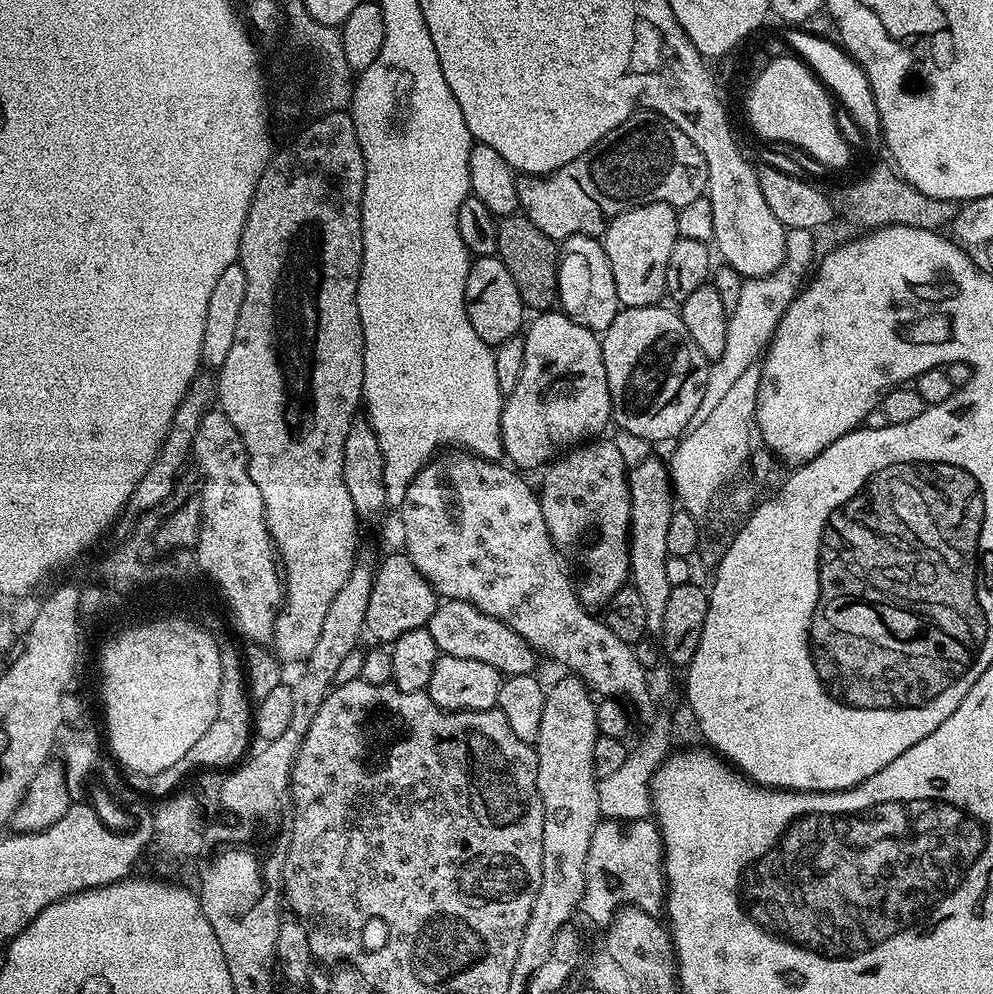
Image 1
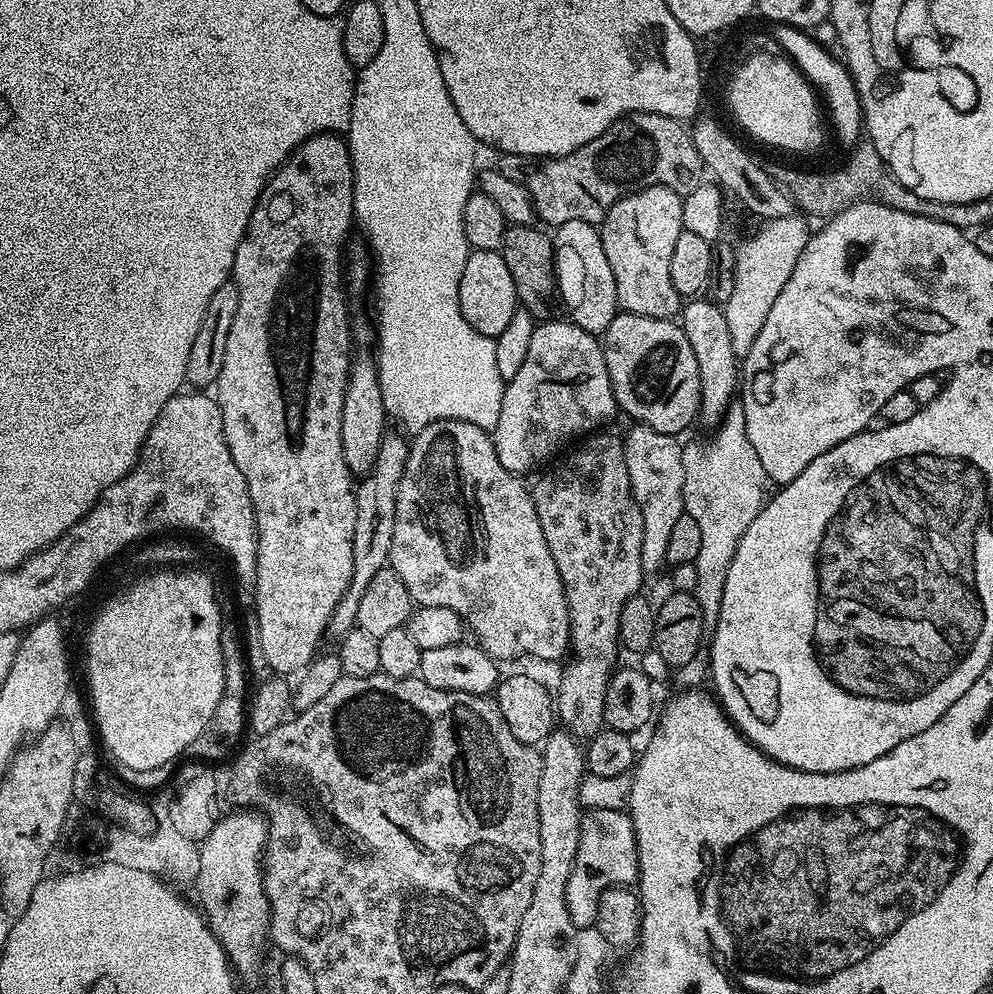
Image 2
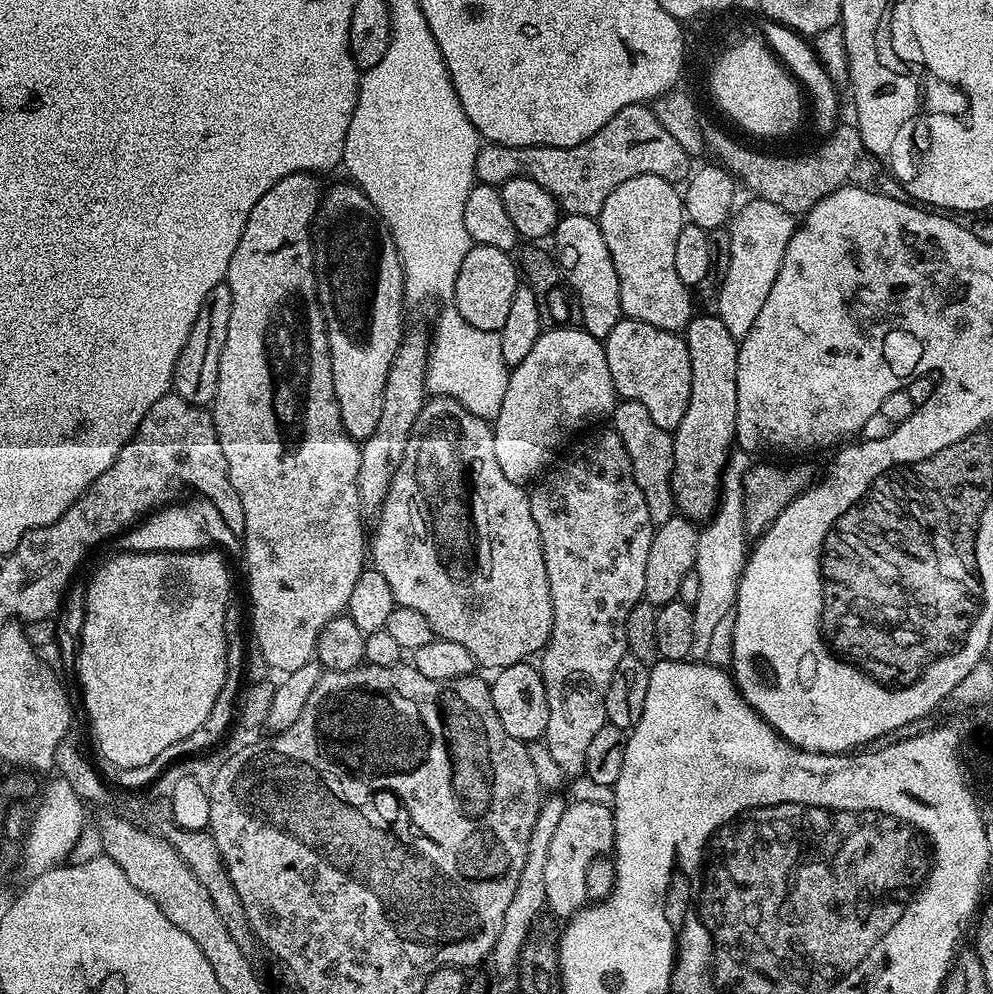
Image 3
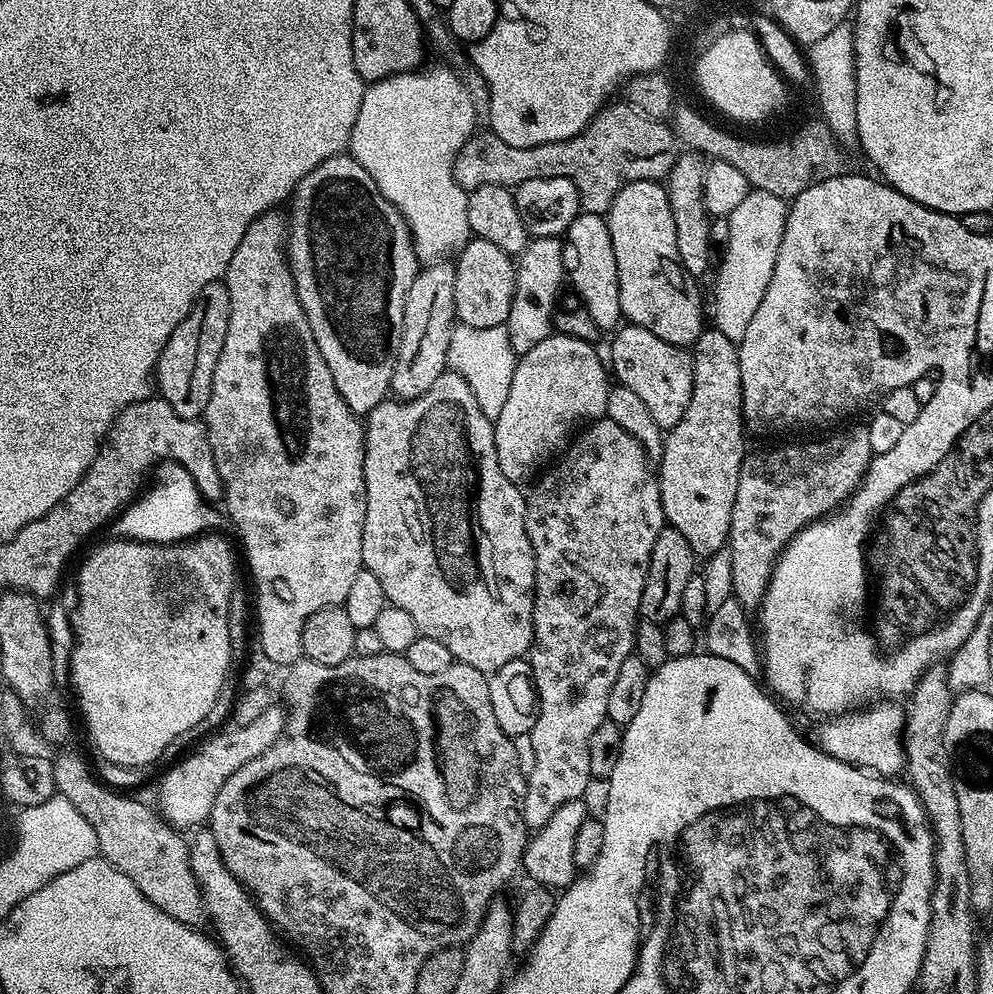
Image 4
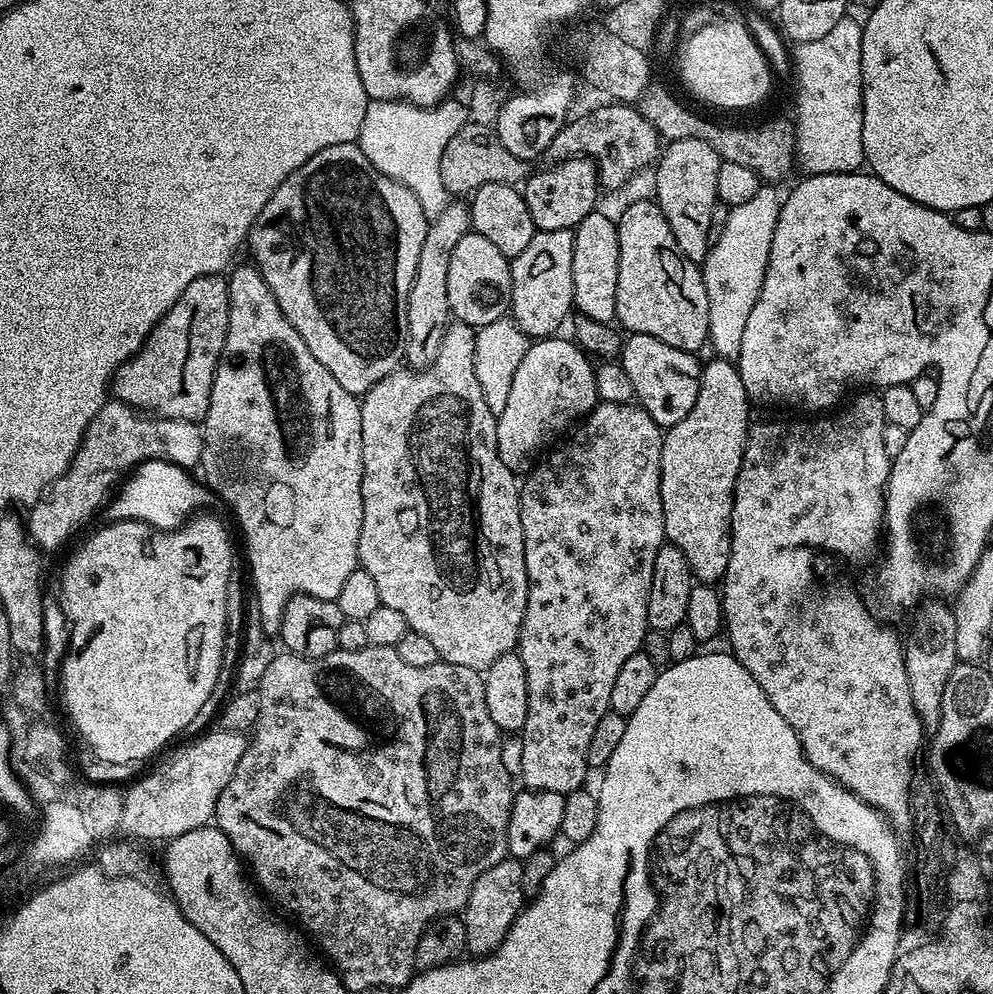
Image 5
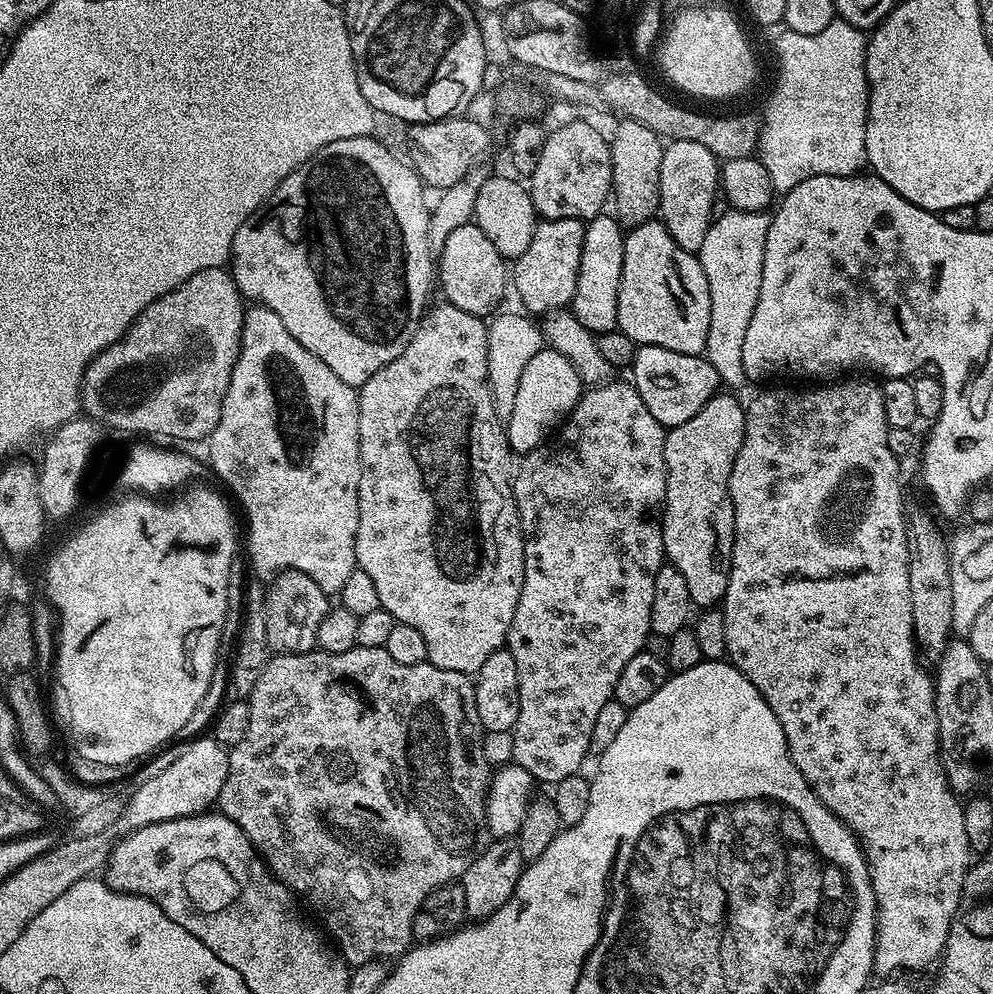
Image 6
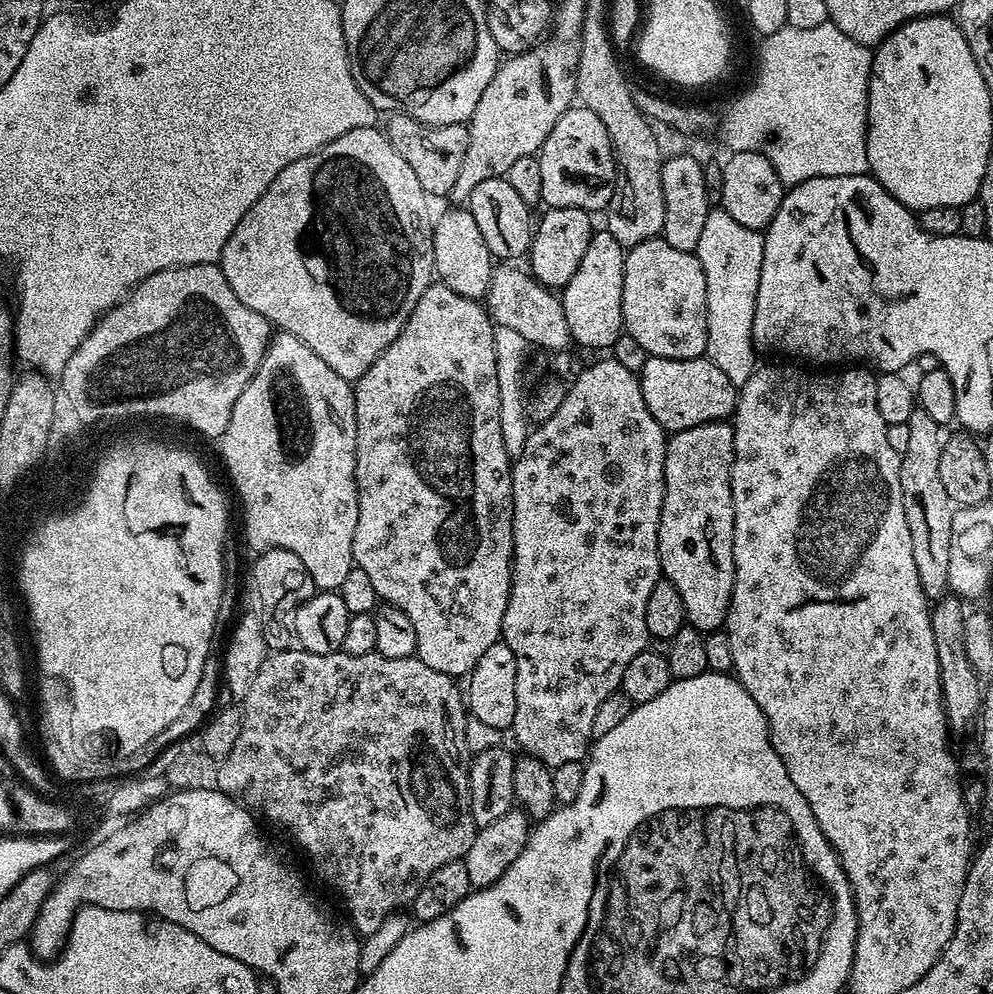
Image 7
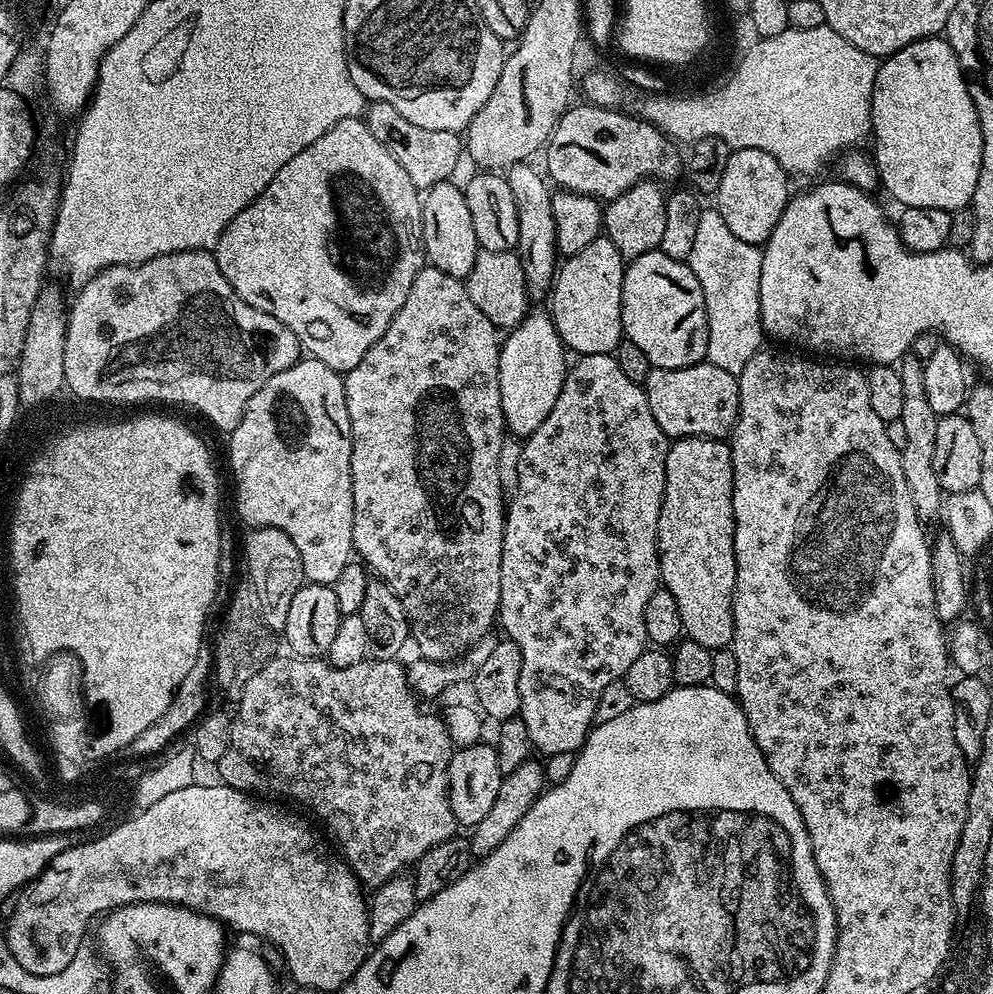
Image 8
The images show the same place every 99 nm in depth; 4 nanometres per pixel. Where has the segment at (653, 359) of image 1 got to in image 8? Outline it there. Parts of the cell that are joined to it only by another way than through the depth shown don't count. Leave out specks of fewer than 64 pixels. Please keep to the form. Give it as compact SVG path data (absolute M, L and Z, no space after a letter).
M707 362L678 370L652 368L642 387L650 402L650 414L654 414L654 422L662 426L662 430L669 438L707 436L709 440L718 440L727 437L740 413L739 379L734 374L726 374L726 370L719 366Z

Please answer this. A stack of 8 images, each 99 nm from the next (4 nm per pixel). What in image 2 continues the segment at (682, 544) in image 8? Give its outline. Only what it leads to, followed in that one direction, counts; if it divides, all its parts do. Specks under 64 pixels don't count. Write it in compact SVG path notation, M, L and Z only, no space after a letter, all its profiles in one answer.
M692 298L683 305L678 317L686 338L690 338L690 346L694 350L694 358L698 358L698 374L700 375L700 411L699 423L719 425L728 407L734 403L738 385L742 380L742 368L734 354L734 345L730 342L730 329L726 326L724 309L708 298Z

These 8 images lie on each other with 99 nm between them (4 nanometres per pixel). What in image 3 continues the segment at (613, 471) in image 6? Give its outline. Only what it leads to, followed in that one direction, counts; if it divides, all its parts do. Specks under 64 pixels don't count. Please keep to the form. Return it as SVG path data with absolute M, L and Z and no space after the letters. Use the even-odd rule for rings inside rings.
M611 430L595 432L588 434L593 434L593 436L585 435L583 437L585 440L560 465L557 463L551 470L545 471L535 481L535 484L537 483L536 489L531 489L528 498L530 514L534 514L534 522L538 526L538 538L542 538L542 558L546 562L546 582L550 582L550 606L552 607L550 638L548 639L548 645L542 649L542 655L538 660L540 676L544 680L546 698L548 699L548 721L542 740L548 745L550 754L554 756L554 761L558 762L566 774L572 774L572 772L574 772L573 774L583 773L586 750L589 748L594 734L598 734L598 730L602 730L602 726L608 719L606 714L606 690L610 690L610 678L614 678L614 670L618 667L618 662L622 662L622 658L628 651L626 640L627 615L630 614L631 608L636 603L644 600L646 558L650 554L650 542L654 531L654 526L650 522L650 510L646 506L646 498L642 498L642 490L638 490L638 482L634 482L630 458L626 454L626 446L622 446L622 438L618 438L618 434ZM552 794L541 803L538 818L534 822L534 830L530 834L528 861L522 868L522 878L518 878L518 890L514 890L514 898L510 898L510 906L506 906L506 914L502 917L502 931L494 942L494 950L490 957L490 965L500 976L508 976L517 971L522 954L522 946L533 933L534 923L546 908L546 853L550 851L550 842L554 839L554 830L562 819L566 800L560 794Z

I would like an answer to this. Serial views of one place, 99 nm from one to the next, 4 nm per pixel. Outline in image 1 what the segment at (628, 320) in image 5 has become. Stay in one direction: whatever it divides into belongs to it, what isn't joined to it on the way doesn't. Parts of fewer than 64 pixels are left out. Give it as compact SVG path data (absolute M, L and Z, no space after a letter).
M666 203L643 204L618 214L609 222L602 243L610 262L610 270L614 274L614 290L618 290L618 298L624 308L651 308L665 299L666 262L670 262L670 250L674 250L674 242L678 239L676 213L677 209Z

